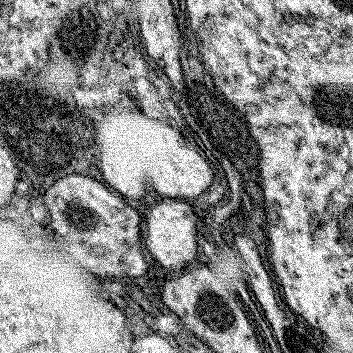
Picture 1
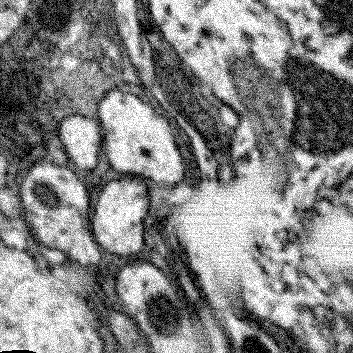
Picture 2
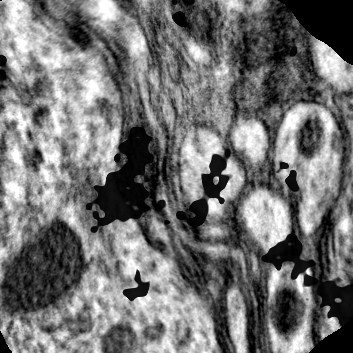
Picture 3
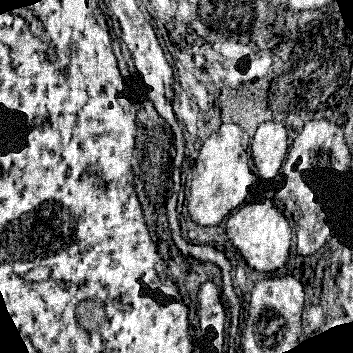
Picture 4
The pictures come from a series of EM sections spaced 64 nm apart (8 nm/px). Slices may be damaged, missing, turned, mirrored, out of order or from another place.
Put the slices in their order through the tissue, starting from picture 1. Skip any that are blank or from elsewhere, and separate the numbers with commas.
1, 4, 3, 2

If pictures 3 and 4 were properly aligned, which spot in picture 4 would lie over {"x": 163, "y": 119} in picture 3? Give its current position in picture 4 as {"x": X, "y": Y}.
{"x": 183, "y": 114}

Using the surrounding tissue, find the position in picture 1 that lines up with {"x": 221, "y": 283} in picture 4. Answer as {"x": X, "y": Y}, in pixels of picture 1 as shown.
{"x": 226, "y": 243}

